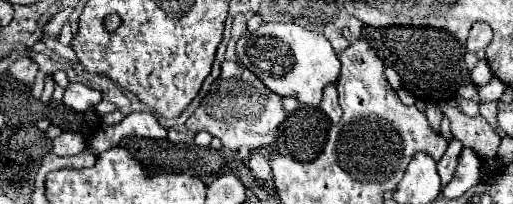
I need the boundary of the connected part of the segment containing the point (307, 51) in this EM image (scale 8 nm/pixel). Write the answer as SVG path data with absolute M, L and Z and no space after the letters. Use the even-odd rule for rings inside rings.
M265 23L255 33L245 33L237 41L239 63L247 65L267 89L277 95L291 95L303 105L317 107L323 97L323 89L337 81L339 59L331 43L323 35L309 33L295 23Z

